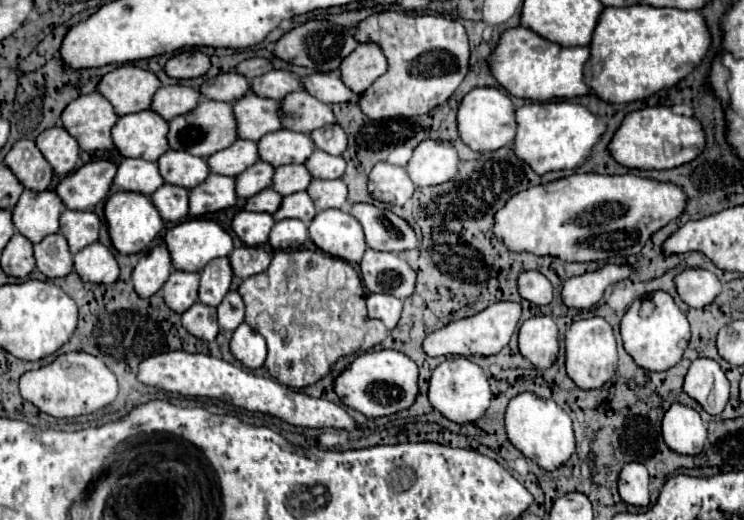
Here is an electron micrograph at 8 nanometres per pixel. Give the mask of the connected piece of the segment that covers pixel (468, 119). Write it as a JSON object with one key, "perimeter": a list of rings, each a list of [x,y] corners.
{"perimeter":[[[484,87],[484,89],[472,89],[458,109],[458,131],[462,141],[478,151],[496,151],[516,137],[516,107],[510,99],[510,95],[498,87]]]}

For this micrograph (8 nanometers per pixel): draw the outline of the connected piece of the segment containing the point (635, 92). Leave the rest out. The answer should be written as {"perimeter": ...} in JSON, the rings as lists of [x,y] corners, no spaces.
{"perimeter":[[[648,5],[606,7],[590,43],[592,57],[584,69],[586,83],[608,103],[646,99],[688,77],[704,61],[710,45],[712,35],[700,11]]]}

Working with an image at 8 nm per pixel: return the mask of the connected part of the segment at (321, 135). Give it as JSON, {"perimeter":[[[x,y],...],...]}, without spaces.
{"perimeter":[[[324,125],[316,131],[310,133],[316,149],[326,151],[330,155],[342,155],[348,147],[348,135],[344,133],[344,129],[340,125]]]}

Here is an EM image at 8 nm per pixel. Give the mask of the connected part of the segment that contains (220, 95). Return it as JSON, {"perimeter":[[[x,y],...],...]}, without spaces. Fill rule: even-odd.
{"perimeter":[[[238,71],[220,73],[214,79],[208,79],[200,87],[200,93],[206,99],[228,101],[228,103],[234,103],[236,99],[242,99],[248,91],[250,91],[250,81],[244,75],[240,75]]]}

